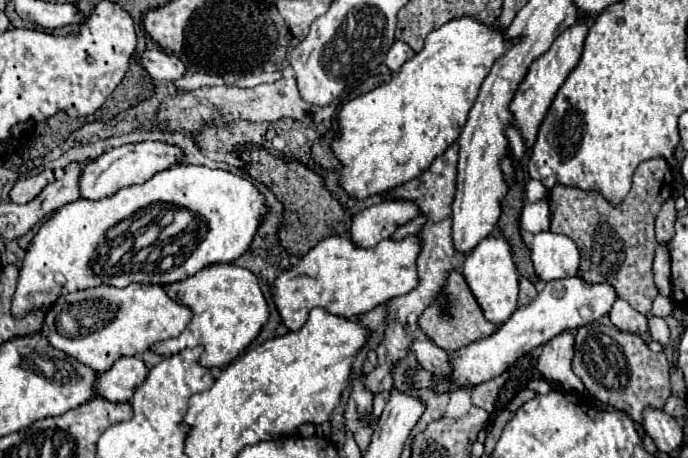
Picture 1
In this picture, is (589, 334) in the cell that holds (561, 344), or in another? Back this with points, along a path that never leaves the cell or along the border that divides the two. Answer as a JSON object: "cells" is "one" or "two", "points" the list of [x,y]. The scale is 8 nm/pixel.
{"cells":"two","points":[[574,332],[575,345],[574,356],[572,359],[572,369],[574,370],[574,373],[582,380],[582,383],[584,384],[585,388]]}

